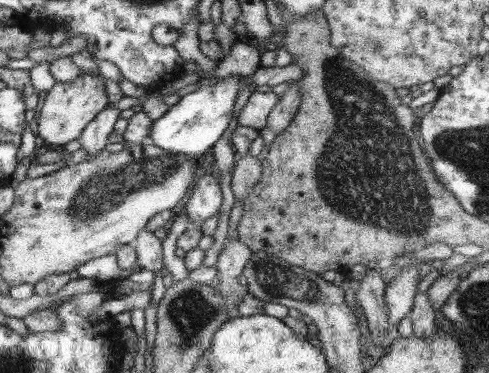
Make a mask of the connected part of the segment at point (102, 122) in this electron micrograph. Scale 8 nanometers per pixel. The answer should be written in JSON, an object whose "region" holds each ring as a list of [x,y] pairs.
{"region":[[[109,103],[83,129],[78,140],[81,143],[82,148],[85,148],[89,153],[87,158],[95,156],[105,148],[107,138],[109,138],[109,134],[113,132],[113,126],[115,126],[115,122],[119,120],[121,111],[122,110],[119,110],[112,105],[112,103]]]}

